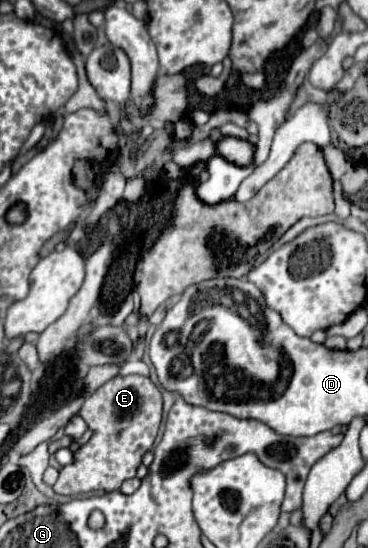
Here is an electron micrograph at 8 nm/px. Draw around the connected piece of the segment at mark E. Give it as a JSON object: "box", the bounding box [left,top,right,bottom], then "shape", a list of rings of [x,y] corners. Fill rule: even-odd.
{"box":[53,376,161,496],"shape":[[[115,376],[95,390],[79,410],[93,436],[83,444],[71,464],[59,470],[53,490],[63,496],[85,494],[91,490],[119,490],[119,486],[135,478],[145,452],[151,450],[161,424],[161,390],[147,376]]]}

